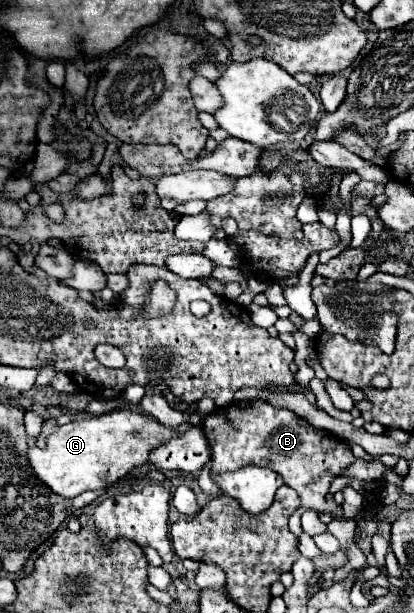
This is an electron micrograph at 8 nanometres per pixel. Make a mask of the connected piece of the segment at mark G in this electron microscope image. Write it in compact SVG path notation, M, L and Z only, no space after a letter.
M114 410L110 414L80 418L72 424L60 426L48 438L44 450L38 446L28 450L28 460L34 474L50 490L64 498L74 498L86 490L106 488L124 478L134 468L146 464L150 452L176 434L178 428L168 428L152 416L132 410Z

